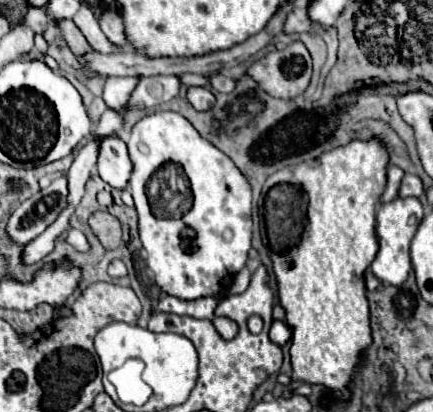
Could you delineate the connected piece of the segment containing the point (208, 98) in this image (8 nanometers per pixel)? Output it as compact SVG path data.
M189 87L187 99L197 111L211 111L215 105L215 95L205 87Z

